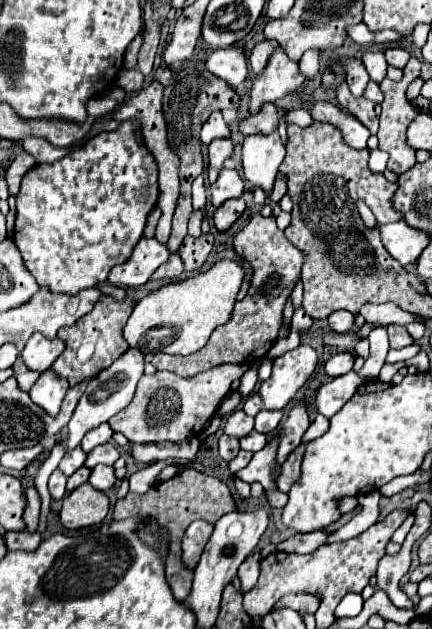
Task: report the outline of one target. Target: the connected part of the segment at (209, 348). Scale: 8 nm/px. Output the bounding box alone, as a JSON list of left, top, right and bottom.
[150,213,306,377]

